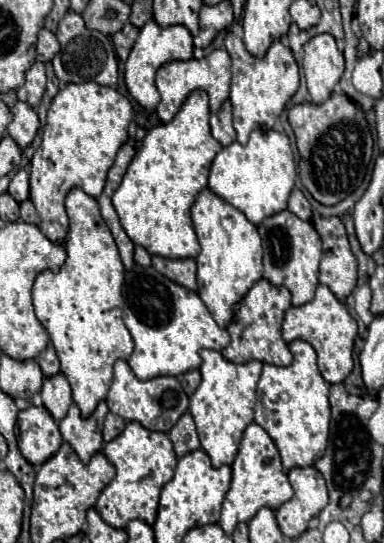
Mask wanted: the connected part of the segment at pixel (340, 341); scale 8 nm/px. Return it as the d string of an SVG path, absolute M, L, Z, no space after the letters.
M319 284L315 298L301 306L291 306L283 318L283 340L293 342L295 338L309 342L317 352L317 362L323 378L329 384L339 384L347 378L353 368L353 342L357 336L357 322L351 318L347 306L335 298L335 294Z

